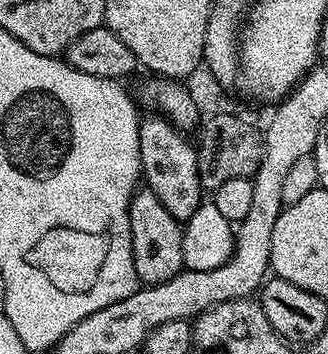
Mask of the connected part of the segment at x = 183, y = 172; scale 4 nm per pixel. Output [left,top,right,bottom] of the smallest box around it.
[139,115,204,223]

